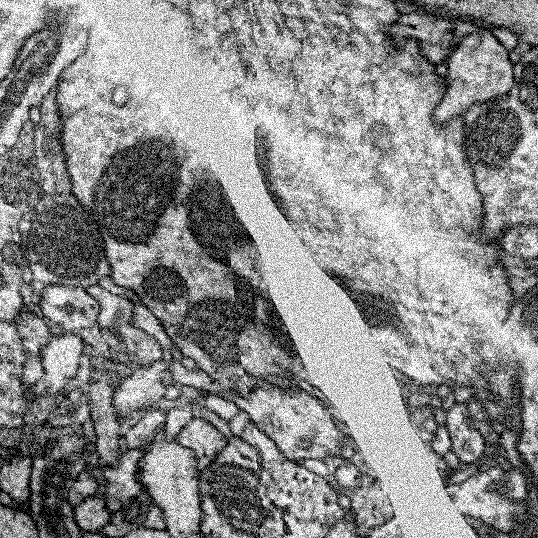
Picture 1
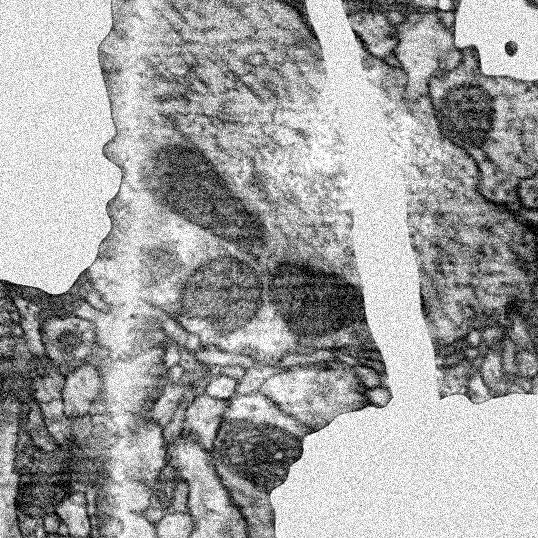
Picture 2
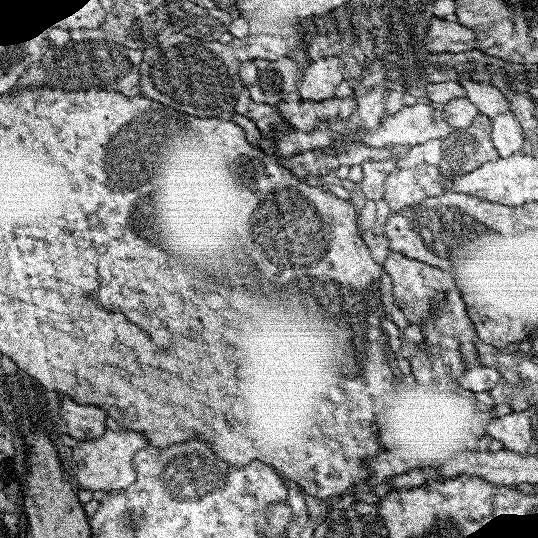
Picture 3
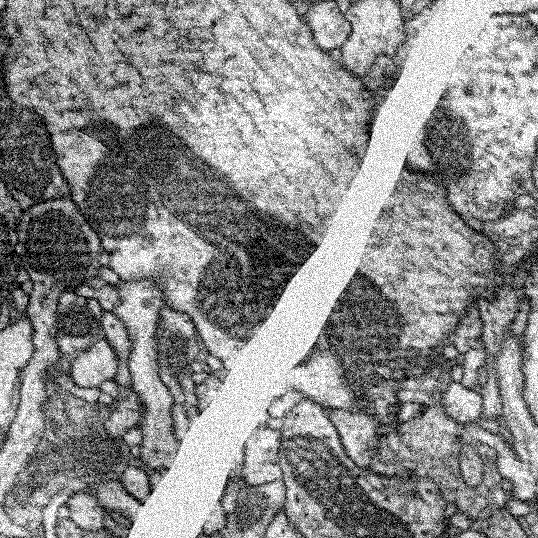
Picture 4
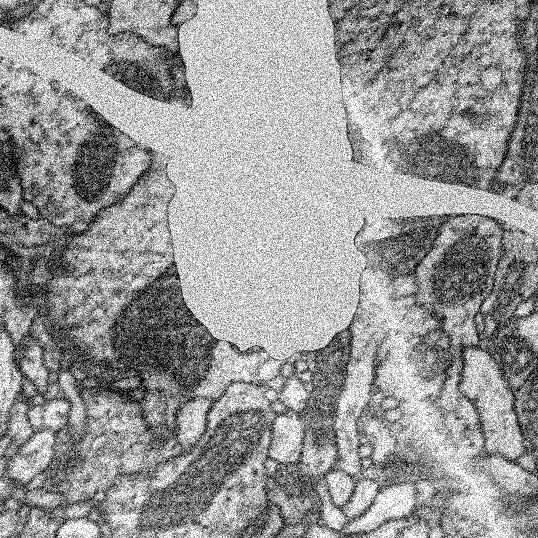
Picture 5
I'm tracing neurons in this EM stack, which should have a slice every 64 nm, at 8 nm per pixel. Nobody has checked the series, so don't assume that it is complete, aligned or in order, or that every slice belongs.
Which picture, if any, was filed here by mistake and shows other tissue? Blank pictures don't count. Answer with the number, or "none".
none

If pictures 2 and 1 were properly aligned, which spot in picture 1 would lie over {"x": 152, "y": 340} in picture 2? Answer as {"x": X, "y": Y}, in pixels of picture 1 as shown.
{"x": 149, "y": 355}

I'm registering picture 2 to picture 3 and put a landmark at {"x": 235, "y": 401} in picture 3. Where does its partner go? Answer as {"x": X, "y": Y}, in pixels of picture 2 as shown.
{"x": 411, "y": 183}

